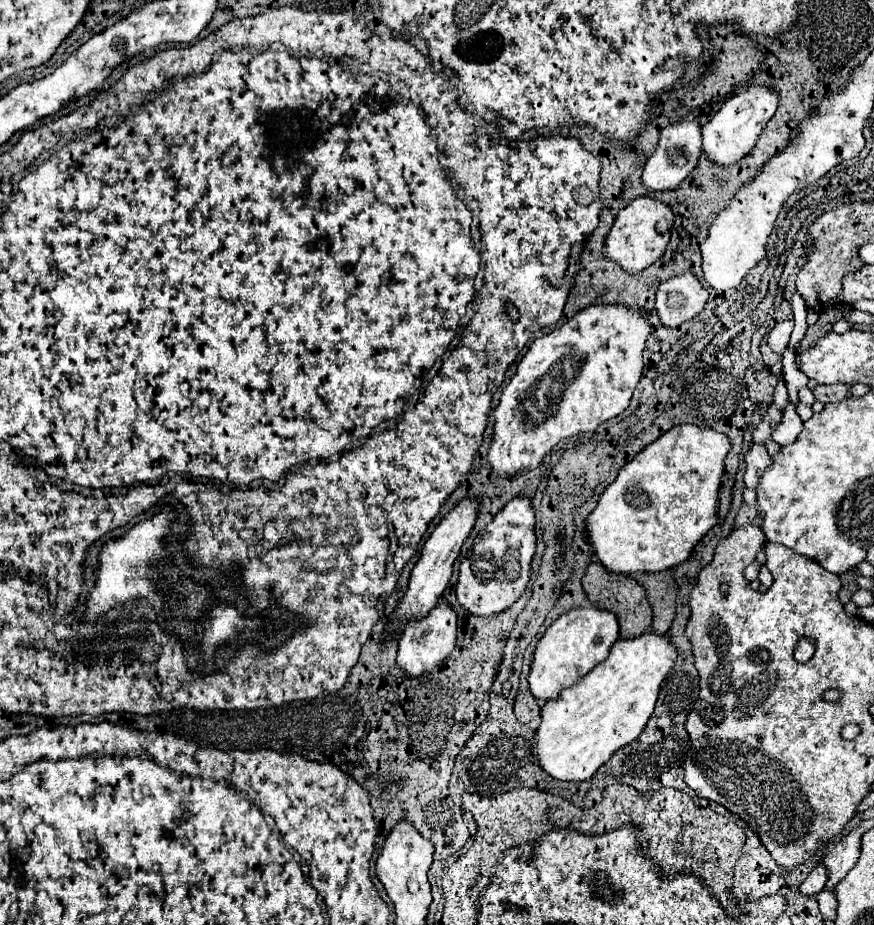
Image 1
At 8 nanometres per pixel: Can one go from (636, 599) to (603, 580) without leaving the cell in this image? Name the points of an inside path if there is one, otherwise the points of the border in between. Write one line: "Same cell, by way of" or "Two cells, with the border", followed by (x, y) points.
Same cell, by way of (620, 587)

